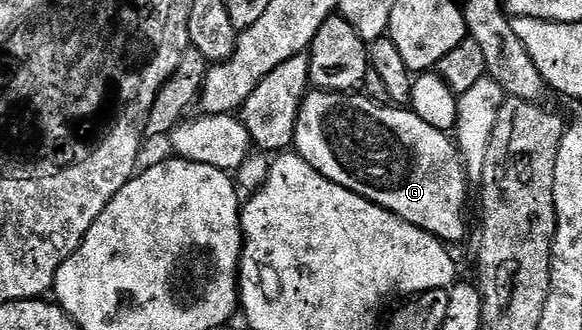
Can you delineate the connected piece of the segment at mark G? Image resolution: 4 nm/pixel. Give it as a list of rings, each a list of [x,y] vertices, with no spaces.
[[[315,88],[308,93],[307,98],[303,101],[302,108],[299,109],[299,120],[295,129],[293,146],[297,153],[312,168],[324,174],[331,182],[344,186],[346,190],[352,190],[354,194],[360,194],[360,196],[369,199],[373,204],[377,204],[381,208],[393,212],[397,217],[404,218],[406,222],[414,226],[420,226],[420,228],[433,235],[434,238],[440,238],[445,244],[459,242],[466,236],[467,218],[463,213],[467,210],[467,178],[469,179],[469,171],[463,164],[463,159],[457,149],[456,143],[444,131],[425,124],[425,120],[421,120],[421,116],[417,116],[414,110],[410,108],[396,108],[391,104],[380,104],[359,92],[340,92],[337,90]]]

